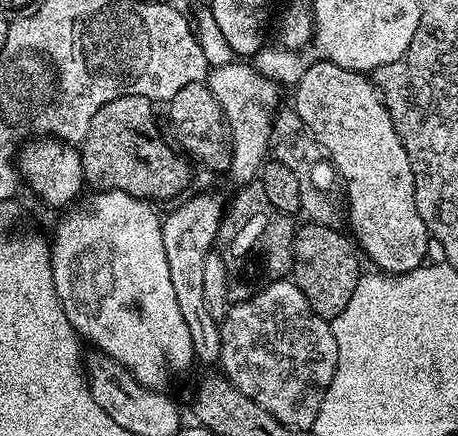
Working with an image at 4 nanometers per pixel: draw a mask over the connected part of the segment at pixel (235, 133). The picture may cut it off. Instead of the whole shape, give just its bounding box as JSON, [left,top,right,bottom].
[208,61,280,185]

